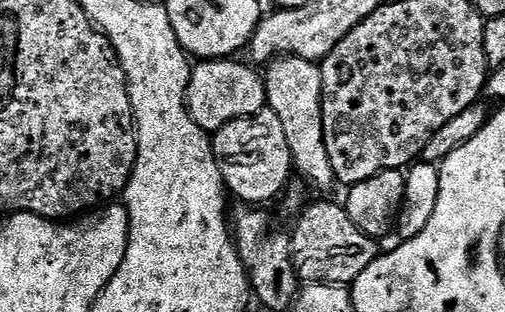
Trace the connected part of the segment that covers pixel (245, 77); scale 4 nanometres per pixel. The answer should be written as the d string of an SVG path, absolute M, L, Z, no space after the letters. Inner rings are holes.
M229 59L204 60L195 63L190 70L186 108L192 114L196 126L211 134L228 126L228 122L255 116L257 112L267 107L266 82L263 73L249 63L246 65L238 60Z

